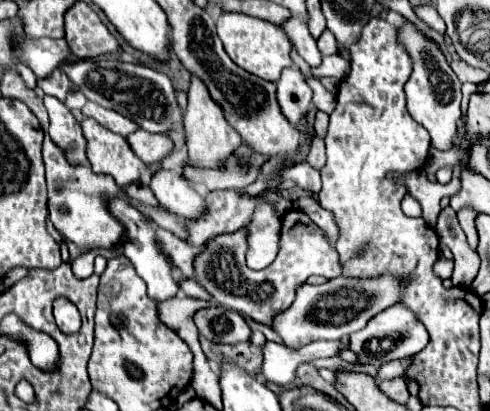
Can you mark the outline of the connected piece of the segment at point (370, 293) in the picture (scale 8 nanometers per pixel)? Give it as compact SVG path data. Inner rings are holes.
M380 275L380 279L348 279L348 277L336 277L322 285L310 285L302 283L296 289L294 303L286 309L274 315L272 319L272 331L280 335L286 347L302 347L310 341L328 339L338 341L344 335L350 335L354 331L360 331L372 315L384 311L386 307L392 307L400 301L400 279L392 279L392 275Z

